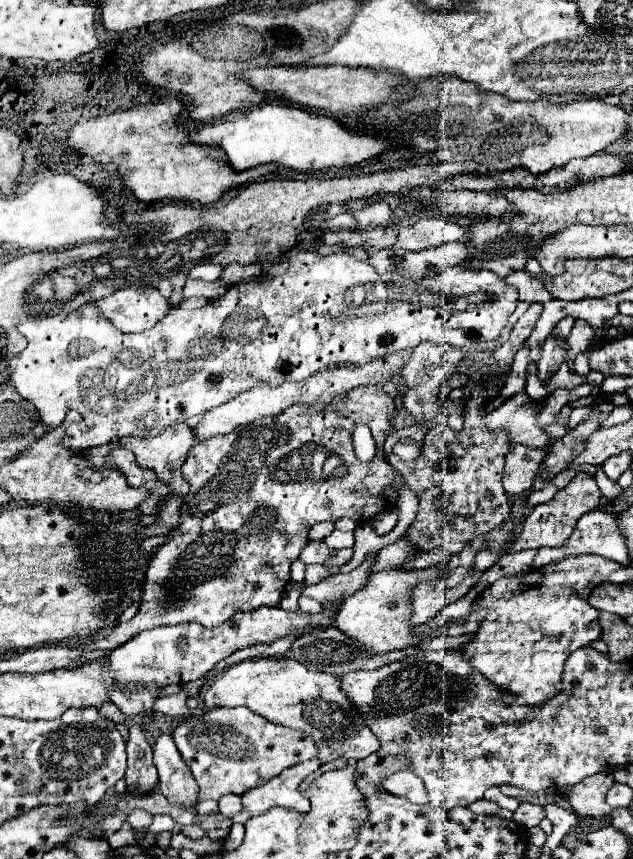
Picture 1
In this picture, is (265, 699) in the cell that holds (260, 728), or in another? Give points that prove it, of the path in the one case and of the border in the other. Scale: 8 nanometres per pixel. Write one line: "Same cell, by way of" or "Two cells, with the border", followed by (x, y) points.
Two cells, with the border (224, 706), (245, 706), (245, 708), (249, 708), (255, 714), (260, 714), (263, 718), (270, 720), (273, 724), (282, 724), (287, 728), (300, 730)

